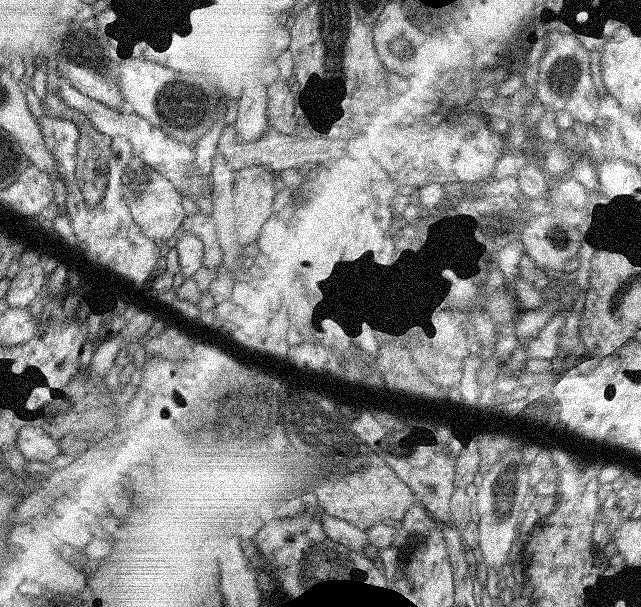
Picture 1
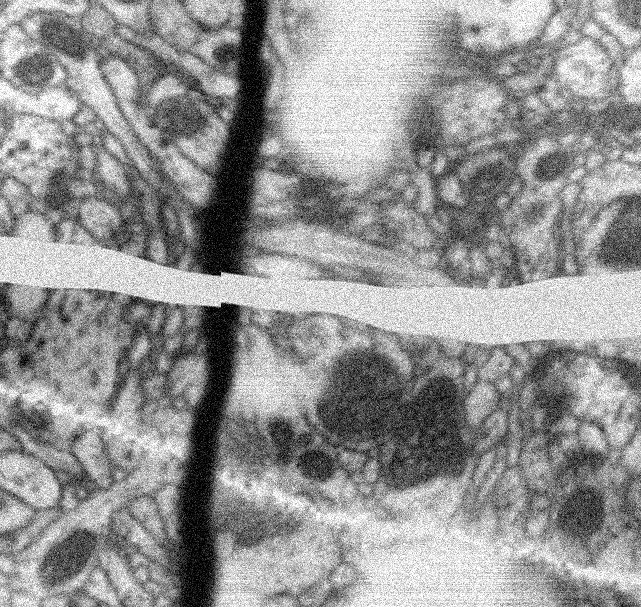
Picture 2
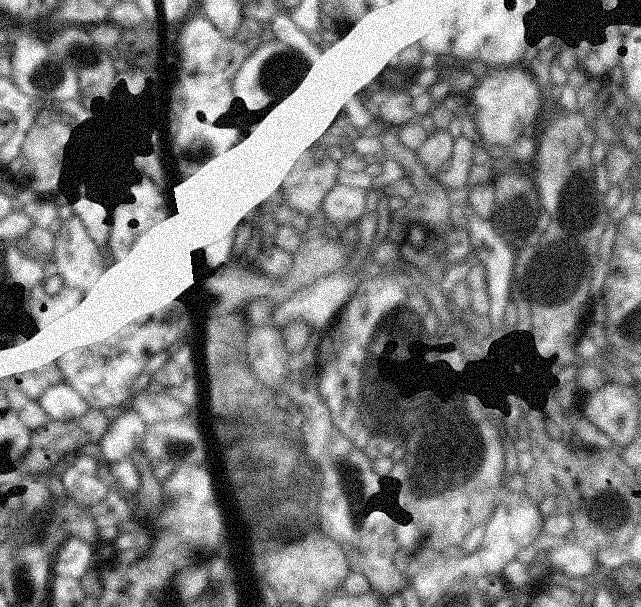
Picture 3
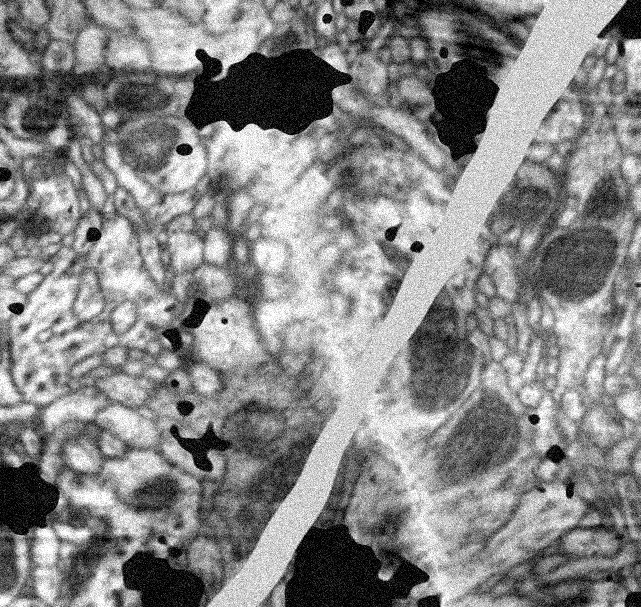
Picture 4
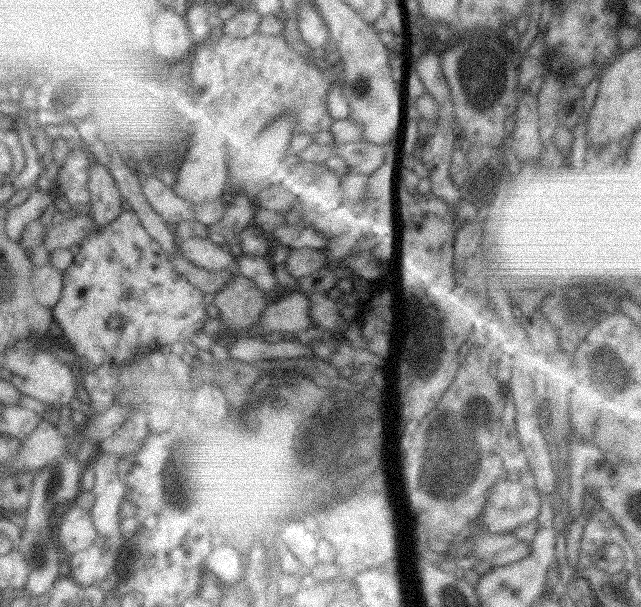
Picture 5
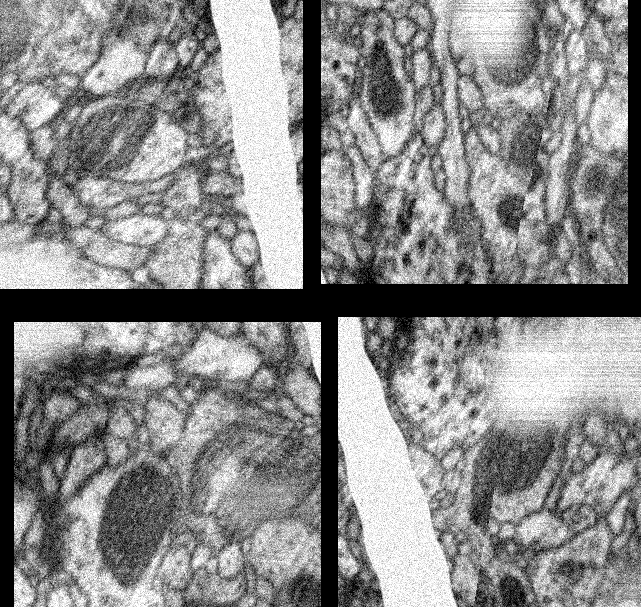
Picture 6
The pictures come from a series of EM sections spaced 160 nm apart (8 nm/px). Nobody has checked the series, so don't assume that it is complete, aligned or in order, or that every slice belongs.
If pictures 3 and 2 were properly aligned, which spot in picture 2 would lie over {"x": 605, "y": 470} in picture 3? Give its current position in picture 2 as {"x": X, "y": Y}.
{"x": 594, "y": 460}

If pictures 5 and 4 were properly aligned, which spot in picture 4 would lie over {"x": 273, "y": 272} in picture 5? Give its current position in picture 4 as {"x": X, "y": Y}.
{"x": 244, "y": 268}

